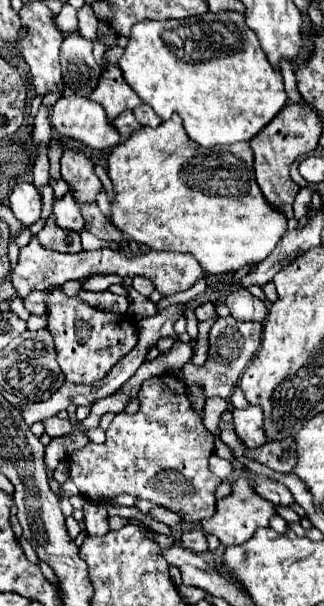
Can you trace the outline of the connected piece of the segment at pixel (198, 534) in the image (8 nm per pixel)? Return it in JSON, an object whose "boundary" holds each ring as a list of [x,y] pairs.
{"boundary":[[[189,530],[181,534],[181,546],[189,548],[191,552],[205,552],[207,550],[207,540],[205,540],[205,532],[203,530]]]}

